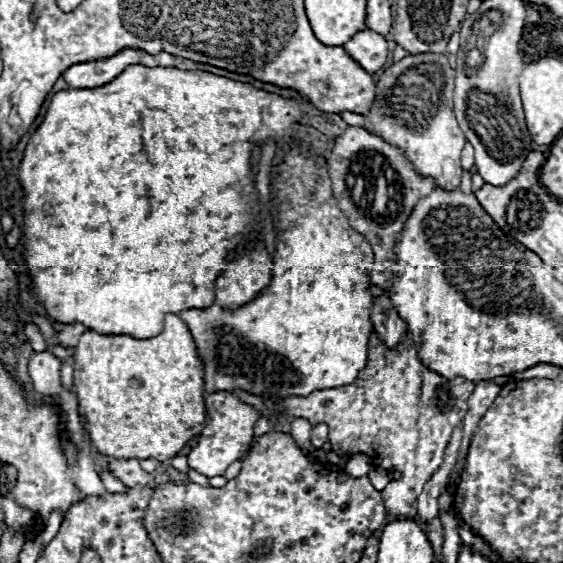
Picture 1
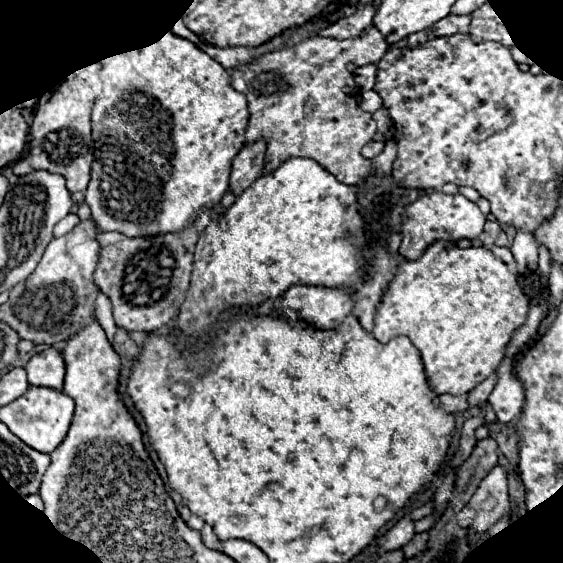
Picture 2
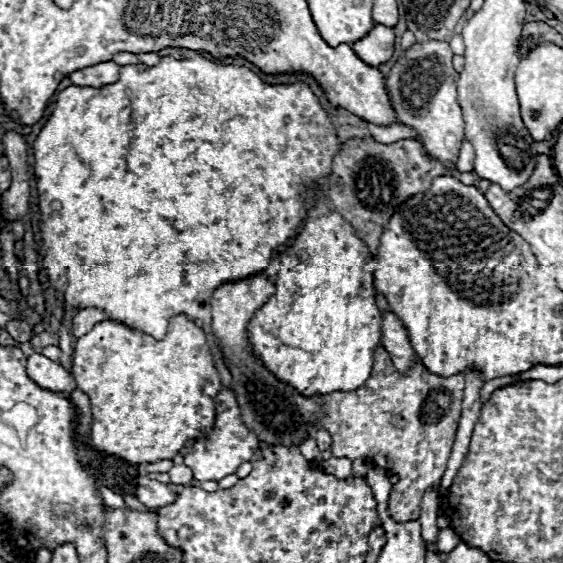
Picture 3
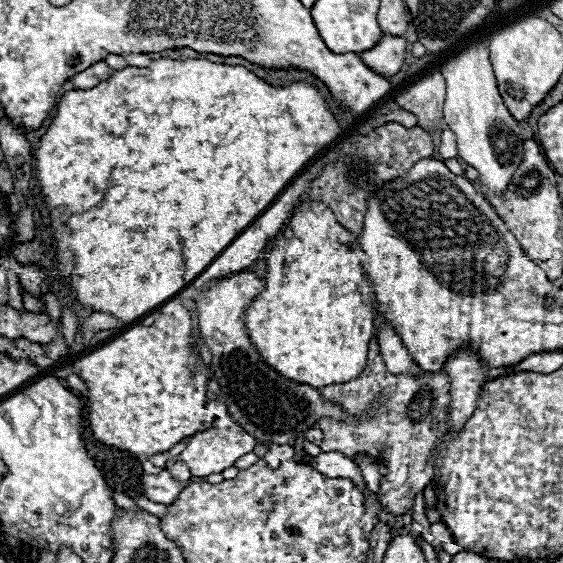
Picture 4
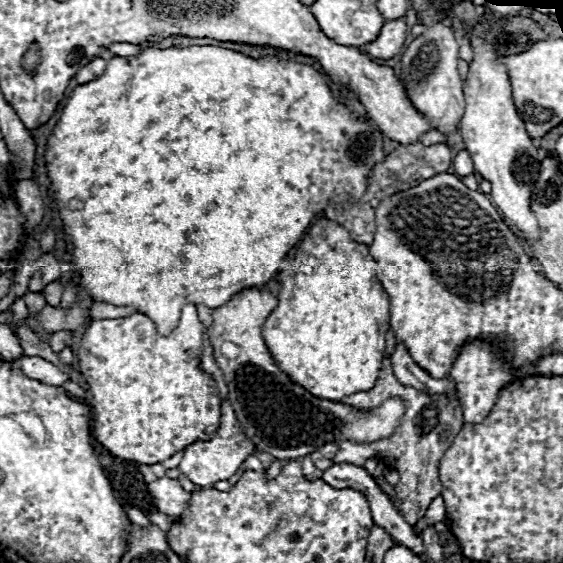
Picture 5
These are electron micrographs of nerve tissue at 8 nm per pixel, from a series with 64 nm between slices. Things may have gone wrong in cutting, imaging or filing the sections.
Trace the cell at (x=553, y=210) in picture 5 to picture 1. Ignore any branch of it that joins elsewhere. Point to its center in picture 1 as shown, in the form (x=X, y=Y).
(x=551, y=228)

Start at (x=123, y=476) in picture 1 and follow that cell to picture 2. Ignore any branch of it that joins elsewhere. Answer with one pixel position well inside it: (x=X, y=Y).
(x=524, y=247)

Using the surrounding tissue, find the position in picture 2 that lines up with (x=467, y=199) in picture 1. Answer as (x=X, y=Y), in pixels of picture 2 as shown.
(x=97, y=197)

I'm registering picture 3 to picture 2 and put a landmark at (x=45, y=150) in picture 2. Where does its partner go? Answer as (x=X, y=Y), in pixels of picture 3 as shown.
(x=537, y=191)

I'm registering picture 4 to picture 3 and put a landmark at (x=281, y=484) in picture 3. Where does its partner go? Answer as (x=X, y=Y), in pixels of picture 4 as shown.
(x=281, y=479)

